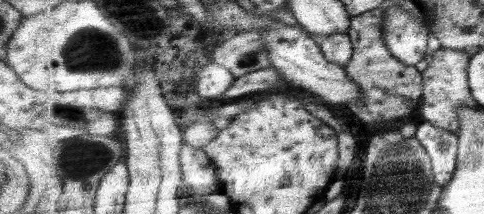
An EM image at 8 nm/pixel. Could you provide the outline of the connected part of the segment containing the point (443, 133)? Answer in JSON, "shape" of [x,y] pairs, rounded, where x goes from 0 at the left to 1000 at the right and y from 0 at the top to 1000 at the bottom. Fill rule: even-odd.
{"shape":[[[878,565],[866,589],[860,631],[897,748],[903,855],[915,879],[928,869],[946,794],[950,710],[946,621]]]}

